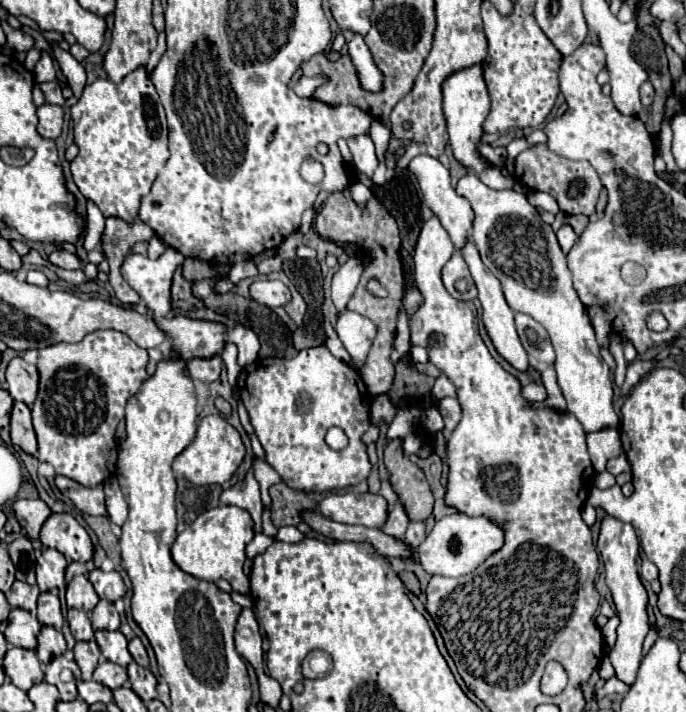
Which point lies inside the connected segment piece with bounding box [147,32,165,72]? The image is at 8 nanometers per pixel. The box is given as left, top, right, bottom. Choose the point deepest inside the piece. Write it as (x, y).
(160, 48)

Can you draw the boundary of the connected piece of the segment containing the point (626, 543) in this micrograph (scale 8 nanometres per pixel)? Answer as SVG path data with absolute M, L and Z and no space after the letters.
M605 516L601 520L601 530L599 530L599 540L597 540L597 548L601 552L603 564L605 564L605 574L607 574L607 586L613 594L613 602L615 608L619 612L621 624L617 628L617 642L611 648L611 664L615 668L615 676L627 684L635 682L637 670L639 670L639 662L641 662L641 648L643 648L643 640L649 632L649 622L647 622L647 592L639 580L637 574L637 552L640 549L637 534L633 530L631 524L623 524L621 520L613 518L613 516Z

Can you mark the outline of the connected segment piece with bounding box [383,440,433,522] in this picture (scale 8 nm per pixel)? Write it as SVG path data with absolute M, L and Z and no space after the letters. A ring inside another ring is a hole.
M391 440L385 446L383 462L389 472L389 482L399 496L401 504L405 504L405 512L411 522L425 520L433 510L433 498L429 484L423 476L423 472L403 456L401 452L401 440ZM411 470L411 474L409 474Z

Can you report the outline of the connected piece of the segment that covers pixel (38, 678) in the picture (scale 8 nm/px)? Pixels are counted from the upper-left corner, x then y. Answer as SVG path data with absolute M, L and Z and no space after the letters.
M9 646L9 652L3 658L3 668L11 682L21 690L29 690L33 684L43 682L41 662L35 650Z

